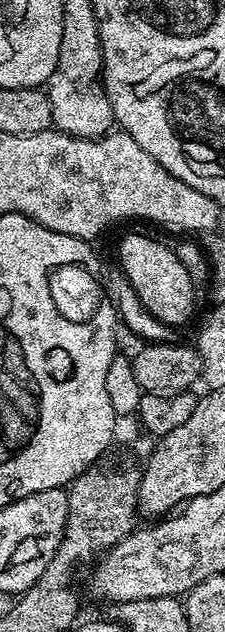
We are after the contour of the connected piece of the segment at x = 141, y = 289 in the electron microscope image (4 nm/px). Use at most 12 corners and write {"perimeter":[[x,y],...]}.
{"perimeter":[[131,232],[118,267],[163,324],[180,326],[197,294],[174,247]]}

